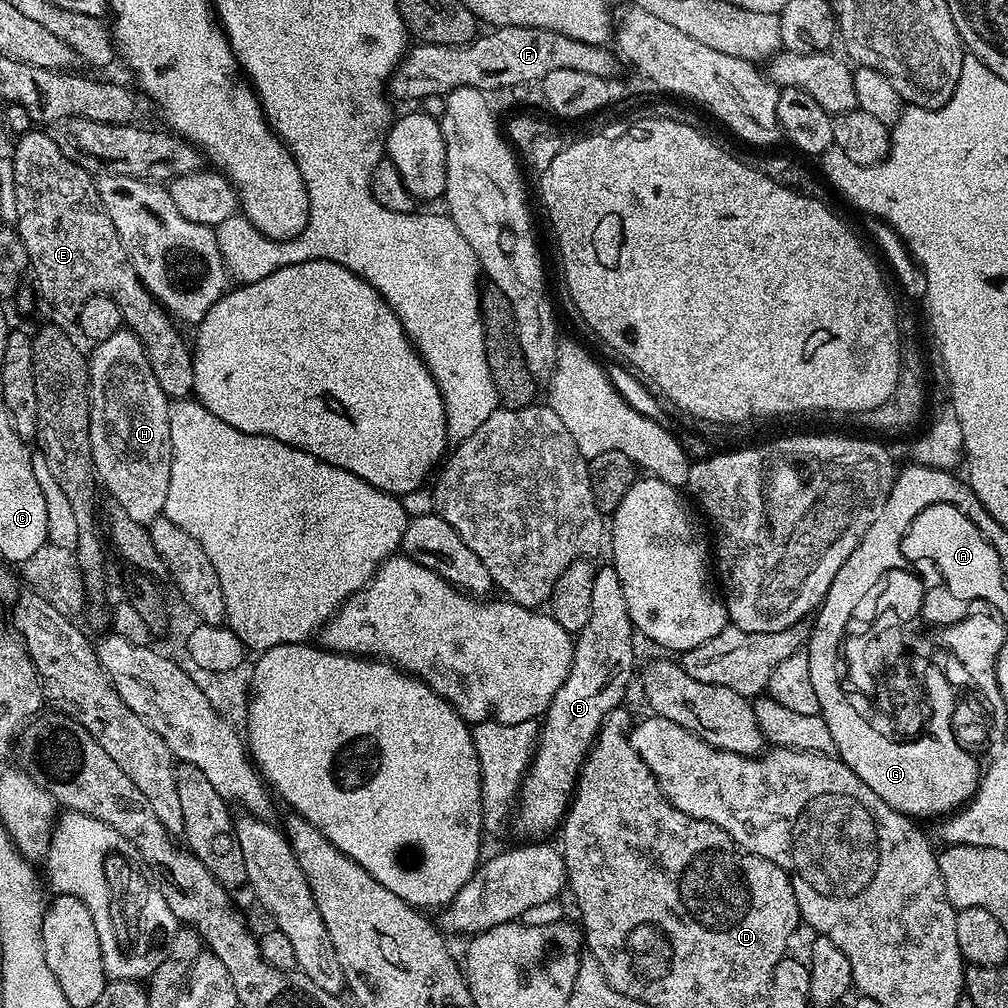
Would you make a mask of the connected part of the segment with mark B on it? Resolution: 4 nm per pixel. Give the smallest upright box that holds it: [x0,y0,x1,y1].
[514,567,634,838]

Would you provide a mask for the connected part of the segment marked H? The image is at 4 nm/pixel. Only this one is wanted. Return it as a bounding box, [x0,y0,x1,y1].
[88,331,170,526]

